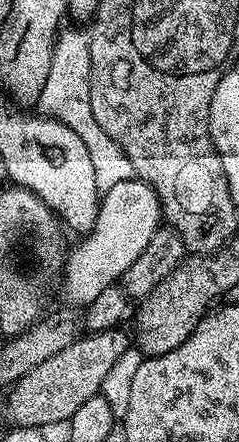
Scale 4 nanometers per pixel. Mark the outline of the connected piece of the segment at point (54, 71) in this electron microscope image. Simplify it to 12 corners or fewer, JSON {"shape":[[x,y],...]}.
{"shape":[[64,30],[37,104],[83,142],[100,193],[132,178],[91,108],[91,44]]}

